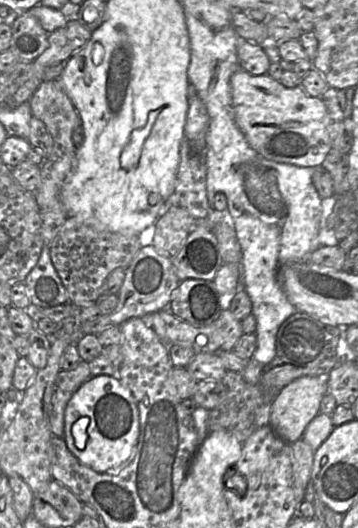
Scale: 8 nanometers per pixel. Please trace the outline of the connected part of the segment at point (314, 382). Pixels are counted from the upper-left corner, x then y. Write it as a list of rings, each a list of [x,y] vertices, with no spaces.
[[[300,377],[285,386],[274,399],[270,425],[274,432],[289,444],[302,438],[307,425],[320,413],[320,405],[328,393],[324,377]]]

